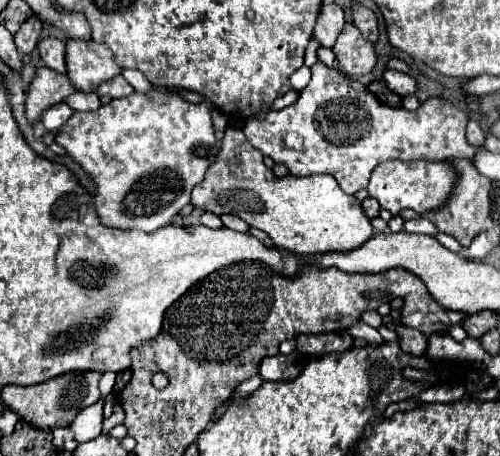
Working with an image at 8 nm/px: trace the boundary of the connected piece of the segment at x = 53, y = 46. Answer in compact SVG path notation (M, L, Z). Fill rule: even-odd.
M46 37L38 43L40 49L40 59L46 67L58 71L58 73L66 73L66 61L64 61L64 41L60 39L52 39Z

